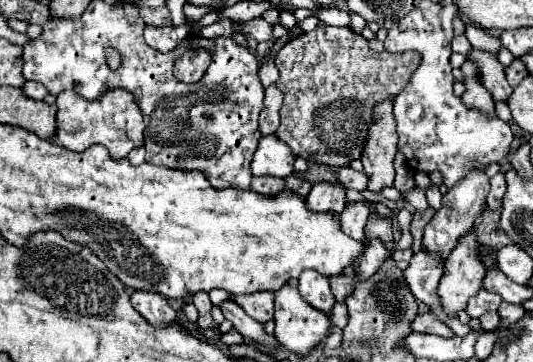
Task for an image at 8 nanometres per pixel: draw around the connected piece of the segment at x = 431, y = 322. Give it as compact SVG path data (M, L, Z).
M422 313L412 321L412 331L420 333L442 335L442 337L454 337L452 329L446 327L442 321L438 321L432 313Z

